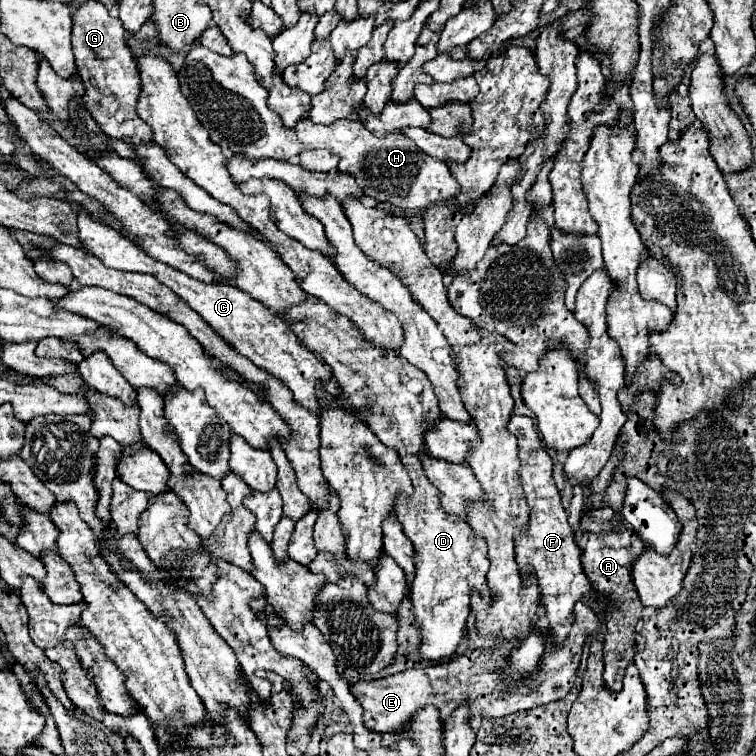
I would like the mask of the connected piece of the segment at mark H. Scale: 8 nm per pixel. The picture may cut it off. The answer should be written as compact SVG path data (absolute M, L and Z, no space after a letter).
M194 46L178 72L178 80L196 118L208 130L210 140L222 148L226 158L242 154L250 160L276 158L290 162L298 152L326 148L340 156L340 172L354 174L364 194L378 202L416 210L448 202L460 194L460 186L450 174L450 168L420 152L402 132L378 138L368 132L360 120L348 118L336 120L330 126L312 124L304 118L296 128L284 128L280 116L266 106L268 92L258 84L254 68L244 54L234 52L232 56L220 56L204 46Z

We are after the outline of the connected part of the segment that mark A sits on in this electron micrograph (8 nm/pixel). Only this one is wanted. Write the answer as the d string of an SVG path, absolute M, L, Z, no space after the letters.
M594 502L594 508L588 510L580 520L580 530L576 532L576 544L582 548L582 566L592 580L594 590L608 596L616 608L616 612L608 612L606 616L606 640L604 640L604 684L612 692L620 692L622 678L630 662L634 662L634 646L636 646L636 624L642 618L642 604L636 596L636 588L632 584L632 564L640 552L646 550L644 542L626 528L622 522L618 528L610 528L608 520L612 518L610 508L600 508L600 502Z

